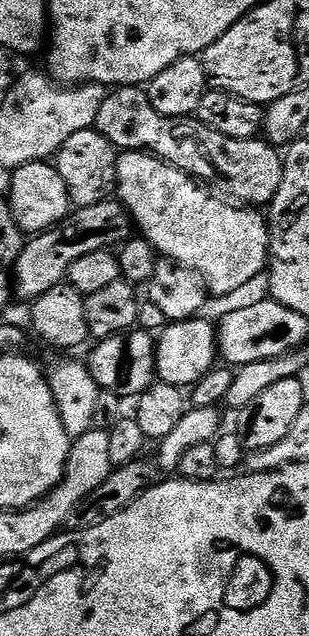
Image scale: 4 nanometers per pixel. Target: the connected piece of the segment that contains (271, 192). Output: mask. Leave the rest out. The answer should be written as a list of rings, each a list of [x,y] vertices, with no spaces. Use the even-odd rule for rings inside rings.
[[[125,85],[108,92],[97,112],[93,126],[109,143],[119,151],[146,151],[153,157],[159,158],[181,170],[189,177],[194,177],[200,182],[220,181],[236,202],[247,207],[267,207],[277,195],[283,178],[283,157],[276,146],[263,139],[250,141],[249,139],[229,139],[229,135],[220,135],[209,127],[205,127],[199,120],[190,117],[166,117],[161,111],[156,111],[153,103],[149,103],[146,88],[134,85]]]

